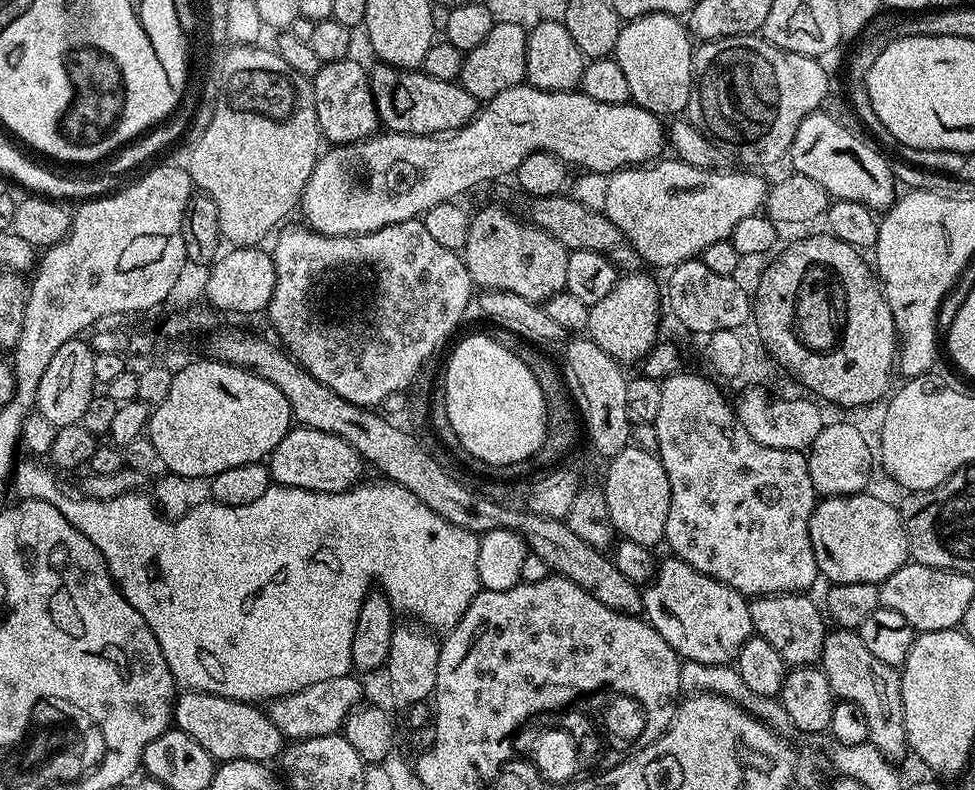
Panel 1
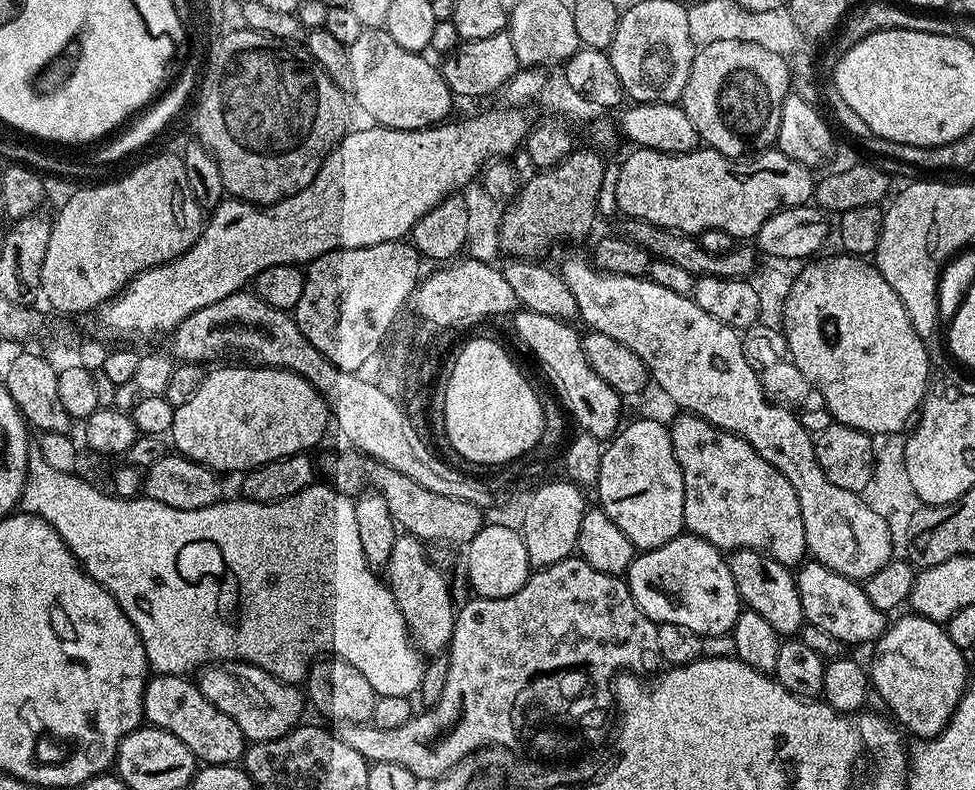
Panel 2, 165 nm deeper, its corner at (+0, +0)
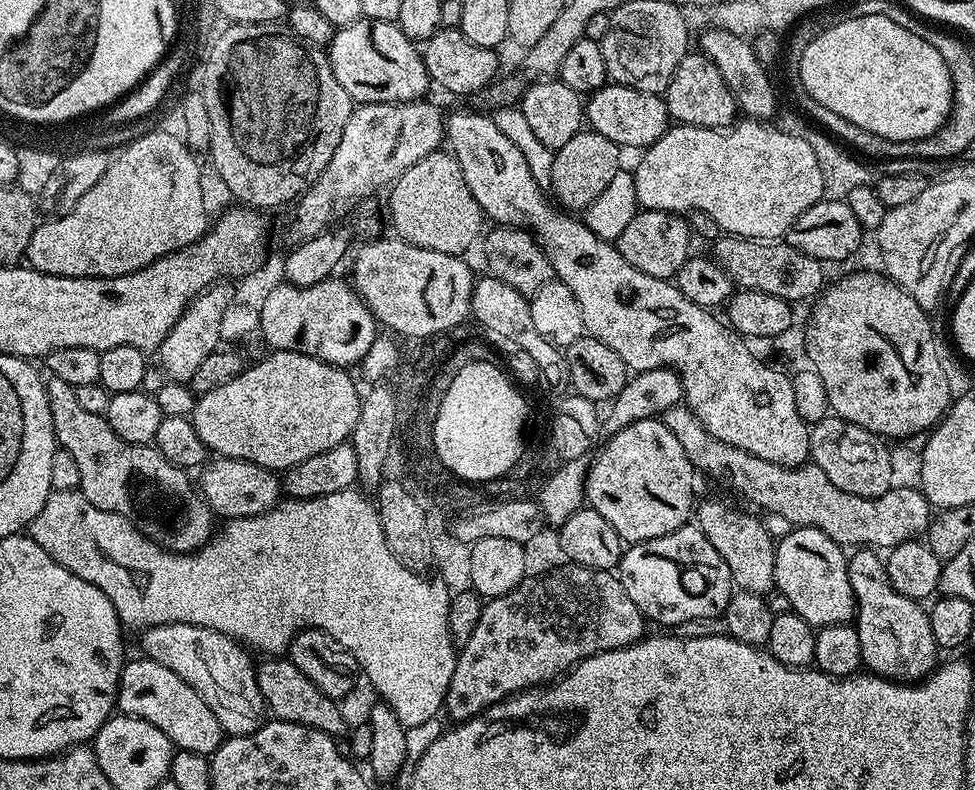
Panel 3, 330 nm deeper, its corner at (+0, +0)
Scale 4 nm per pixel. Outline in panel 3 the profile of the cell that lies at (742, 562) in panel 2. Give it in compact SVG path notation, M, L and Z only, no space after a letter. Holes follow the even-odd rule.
M704 500L695 505L694 524L700 533L714 546L718 558L726 562L732 575L732 583L742 592L768 594L776 583L774 562L776 546L774 536L764 529L764 524L756 516L743 512L740 508L731 508L724 500Z

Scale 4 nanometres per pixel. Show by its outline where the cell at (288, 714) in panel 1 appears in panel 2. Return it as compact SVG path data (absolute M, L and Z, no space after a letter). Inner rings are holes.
M213 662L199 669L198 687L200 693L222 714L230 714L238 722L245 741L277 740L291 732L301 723L300 715L306 708L306 696L297 685L284 684L266 670L253 664L239 662Z

